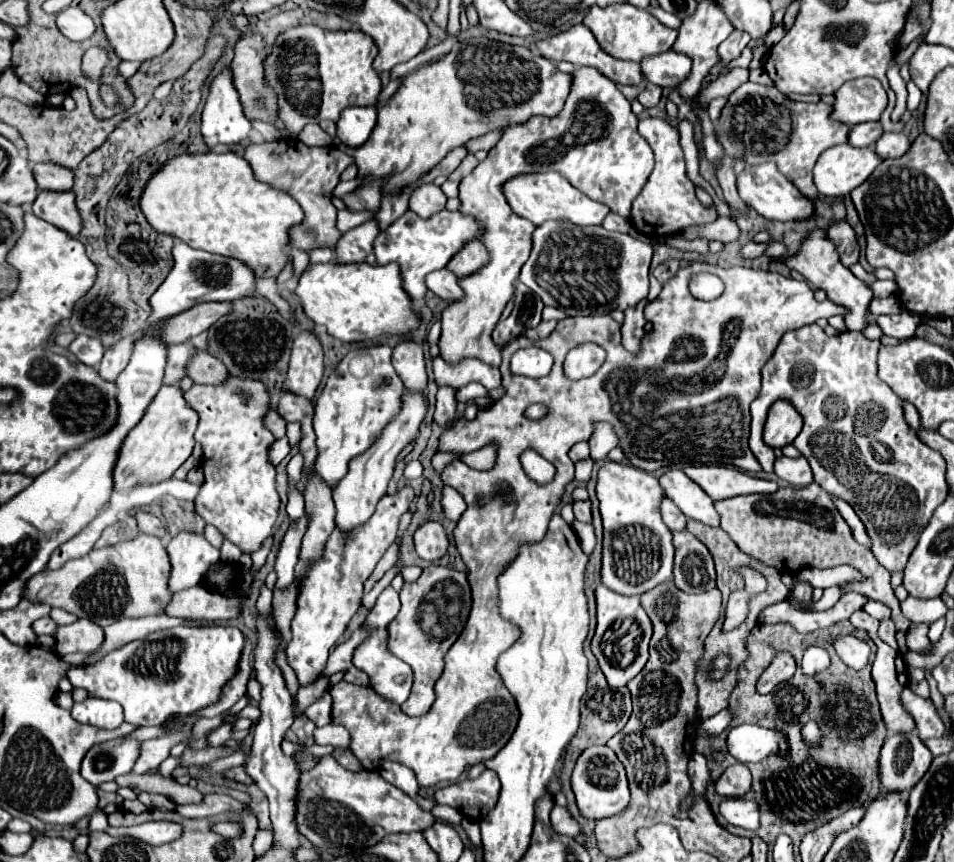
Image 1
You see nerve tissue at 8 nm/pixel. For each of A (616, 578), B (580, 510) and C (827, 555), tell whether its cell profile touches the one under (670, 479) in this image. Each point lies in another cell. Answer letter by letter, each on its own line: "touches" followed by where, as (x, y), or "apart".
A: touches (661, 487)
B: apart
C: touches (718, 513)

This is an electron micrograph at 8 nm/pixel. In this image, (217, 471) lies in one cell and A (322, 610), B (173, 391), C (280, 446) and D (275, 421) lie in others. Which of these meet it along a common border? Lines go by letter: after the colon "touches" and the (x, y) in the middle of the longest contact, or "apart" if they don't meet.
A: apart
B: touches (196, 412)
C: touches (268, 455)
D: touches (266, 427)

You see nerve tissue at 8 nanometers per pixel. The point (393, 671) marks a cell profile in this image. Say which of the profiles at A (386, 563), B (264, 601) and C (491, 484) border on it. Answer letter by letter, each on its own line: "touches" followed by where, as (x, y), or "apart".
A: apart
B: apart
C: touches (384, 696)

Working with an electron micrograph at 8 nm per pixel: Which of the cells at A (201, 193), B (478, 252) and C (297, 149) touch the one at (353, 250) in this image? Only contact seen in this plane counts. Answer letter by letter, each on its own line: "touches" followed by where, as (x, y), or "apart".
A: apart
B: apart
C: touches (337, 240)

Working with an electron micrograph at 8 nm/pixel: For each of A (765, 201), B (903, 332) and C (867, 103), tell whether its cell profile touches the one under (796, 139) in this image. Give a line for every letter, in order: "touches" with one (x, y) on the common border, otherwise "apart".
A: touches (783, 175)
B: apart
C: touches (838, 120)

